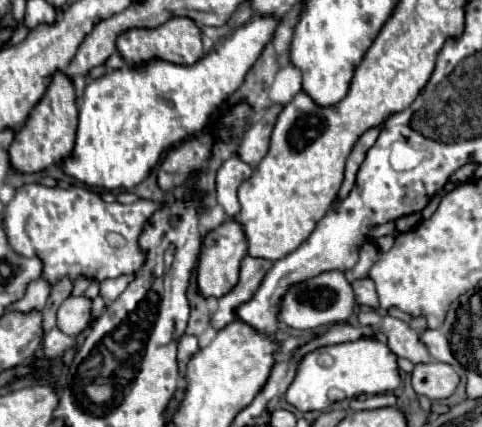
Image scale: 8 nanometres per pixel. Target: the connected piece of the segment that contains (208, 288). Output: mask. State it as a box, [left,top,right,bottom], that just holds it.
[197,219,247,297]

